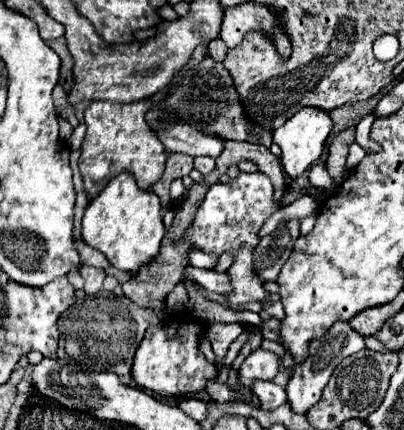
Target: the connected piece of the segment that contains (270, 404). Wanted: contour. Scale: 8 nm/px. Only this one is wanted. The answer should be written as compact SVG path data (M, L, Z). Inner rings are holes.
M257 380L253 386L251 386L253 394L261 400L261 408L263 410L275 410L279 408L281 404L287 402L287 394L285 394L285 388L273 384L273 382L263 382L263 380Z

